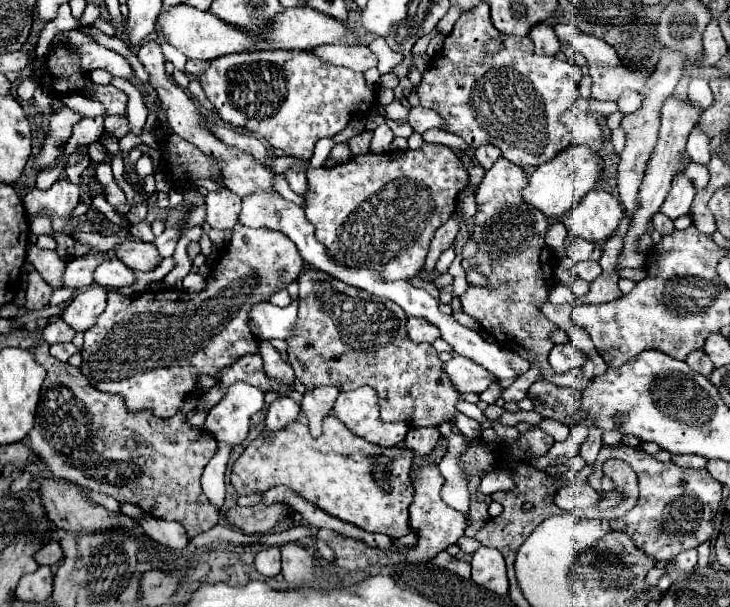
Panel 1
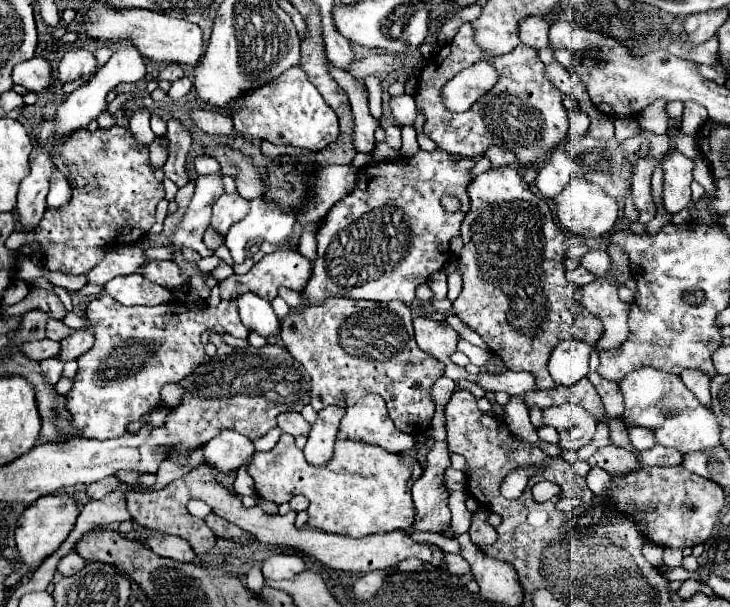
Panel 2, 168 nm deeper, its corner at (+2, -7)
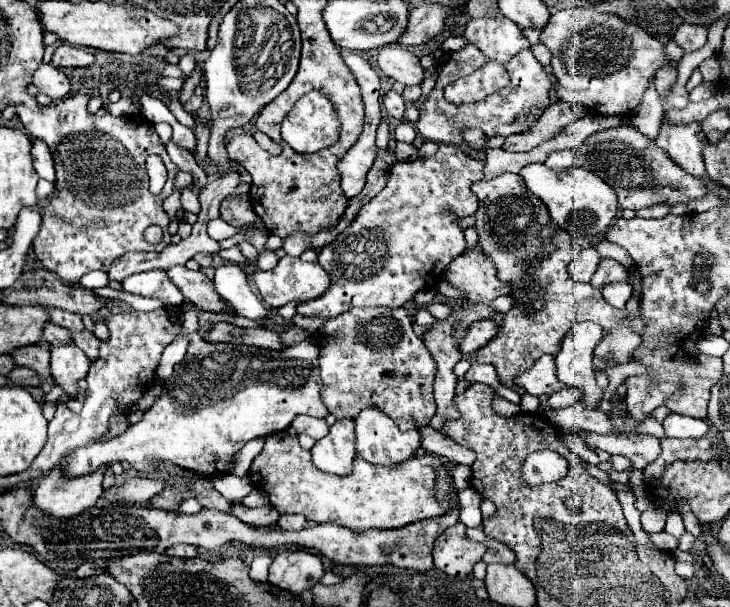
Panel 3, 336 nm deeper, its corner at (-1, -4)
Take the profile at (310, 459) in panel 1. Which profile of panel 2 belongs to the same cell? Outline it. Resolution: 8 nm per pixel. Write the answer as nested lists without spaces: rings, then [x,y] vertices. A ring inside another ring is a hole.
[[[282,434],[280,442],[268,452],[256,452],[248,464],[248,474],[254,478],[256,494],[276,504],[290,502],[294,496],[304,494],[310,500],[308,526],[364,538],[392,530],[406,530],[414,522],[416,508],[410,488],[414,484],[414,470],[418,460],[408,454],[392,454],[364,442],[338,440],[334,458],[326,466],[310,466],[300,448],[296,448],[290,434]]]

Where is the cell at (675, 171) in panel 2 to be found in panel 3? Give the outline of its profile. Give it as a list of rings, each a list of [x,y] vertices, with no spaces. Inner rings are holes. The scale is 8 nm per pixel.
[[[699,123],[689,125],[661,125],[657,145],[689,175],[695,175],[701,179],[705,175],[703,165],[703,147],[707,145],[707,139],[701,131]]]

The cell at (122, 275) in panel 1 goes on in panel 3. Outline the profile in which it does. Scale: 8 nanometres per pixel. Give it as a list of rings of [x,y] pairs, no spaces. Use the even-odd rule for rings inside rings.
[[[163,269],[135,273],[135,275],[127,277],[121,285],[123,285],[123,291],[127,291],[127,293],[159,299],[167,307],[177,307],[183,303],[181,291],[167,279]]]

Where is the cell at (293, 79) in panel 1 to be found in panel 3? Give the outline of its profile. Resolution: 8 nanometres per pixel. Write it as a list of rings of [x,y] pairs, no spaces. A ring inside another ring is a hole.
[[[309,91],[295,103],[289,115],[285,115],[281,123],[281,137],[287,145],[291,145],[299,153],[315,153],[337,143],[339,129],[341,129],[341,123],[339,123],[335,105],[321,91]]]

